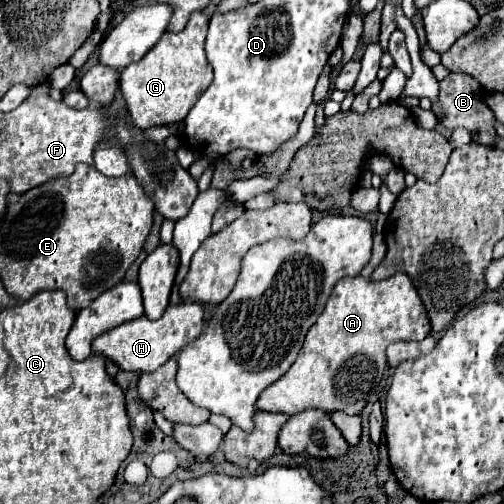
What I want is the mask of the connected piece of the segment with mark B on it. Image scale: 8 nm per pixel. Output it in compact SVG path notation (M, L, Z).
M450 73L439 82L437 105L443 109L443 115L437 115L439 125L443 125L445 129L451 129L451 131L455 131L457 127L465 127L471 133L471 141L481 143L485 147L493 147L495 137L497 137L495 115L489 109L489 105L485 103L485 91L473 77L463 75L463 73Z

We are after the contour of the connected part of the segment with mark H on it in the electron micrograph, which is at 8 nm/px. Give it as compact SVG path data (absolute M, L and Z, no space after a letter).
M179 303L179 305L169 305L163 317L157 321L151 321L143 315L139 319L123 323L121 327L115 327L113 331L99 335L91 343L91 349L103 353L123 371L145 373L159 369L177 351L193 343L193 339L197 339L201 331L203 331L203 307L199 303Z

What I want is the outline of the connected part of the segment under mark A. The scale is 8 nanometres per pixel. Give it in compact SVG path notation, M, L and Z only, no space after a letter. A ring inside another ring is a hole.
M395 273L385 281L373 281L361 275L345 277L337 281L323 313L307 331L305 343L291 371L261 393L257 409L287 415L295 415L305 409L359 415L365 401L383 379L387 367L385 349L403 339L421 341L429 333L431 321L427 309L409 275Z

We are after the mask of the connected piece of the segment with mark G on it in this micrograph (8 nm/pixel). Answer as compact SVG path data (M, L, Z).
M199 11L179 33L165 33L159 43L137 63L121 69L119 85L127 103L129 119L135 127L147 129L155 125L179 123L185 119L193 103L207 91L213 71L205 59L205 35L209 19Z

